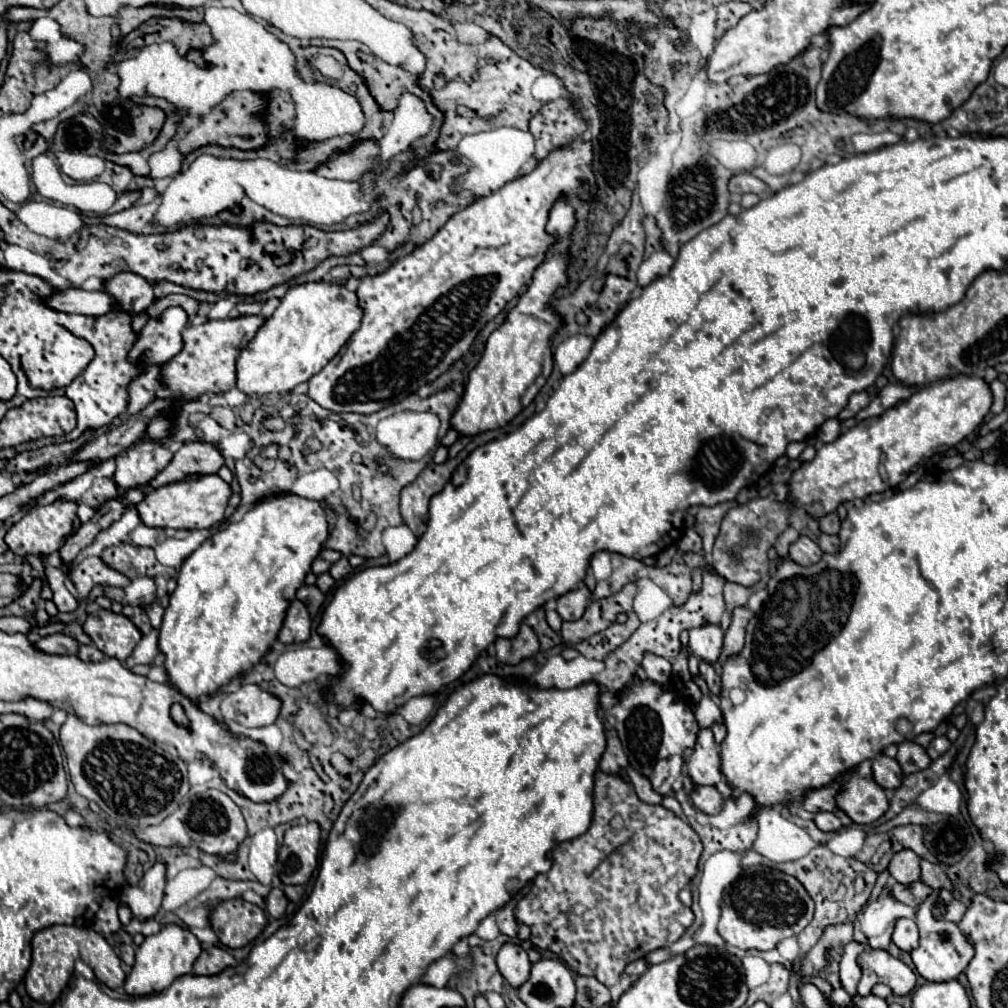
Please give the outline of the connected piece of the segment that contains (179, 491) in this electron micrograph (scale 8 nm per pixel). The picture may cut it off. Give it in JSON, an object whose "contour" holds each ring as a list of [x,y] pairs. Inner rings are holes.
{"contour":[[[197,475],[195,479],[167,483],[163,487],[147,491],[137,505],[141,521],[149,527],[173,527],[173,529],[205,529],[225,519],[225,507],[231,497],[231,487],[219,475]]]}

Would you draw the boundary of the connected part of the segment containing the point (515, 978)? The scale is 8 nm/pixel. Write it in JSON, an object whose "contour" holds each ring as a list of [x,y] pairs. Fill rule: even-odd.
{"contour":[[[505,943],[501,951],[497,953],[497,967],[501,975],[513,985],[519,987],[523,981],[527,981],[527,973],[531,969],[531,961],[527,957],[527,951],[517,943]]]}

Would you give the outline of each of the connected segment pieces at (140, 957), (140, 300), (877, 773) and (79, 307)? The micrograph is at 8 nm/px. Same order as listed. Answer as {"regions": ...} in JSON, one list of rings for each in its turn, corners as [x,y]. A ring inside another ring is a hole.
{"regions":[[[[175,923],[163,925],[157,935],[145,937],[145,941],[137,947],[137,959],[133,971],[127,975],[125,991],[129,995],[151,995],[153,989],[165,989],[171,981],[175,981],[175,977],[193,971],[193,963],[201,951],[199,939],[187,927],[179,927]]],[[[121,271],[113,275],[107,281],[107,291],[119,297],[119,309],[127,313],[141,313],[155,299],[151,283],[145,277],[139,277],[137,273],[131,271]]],[[[877,755],[873,761],[873,777],[875,783],[883,789],[897,789],[903,779],[903,771],[899,763],[887,755]]],[[[69,287],[65,291],[57,291],[49,297],[47,305],[65,313],[81,313],[81,315],[105,315],[115,309],[117,301],[107,291],[83,291],[79,287]]]]}

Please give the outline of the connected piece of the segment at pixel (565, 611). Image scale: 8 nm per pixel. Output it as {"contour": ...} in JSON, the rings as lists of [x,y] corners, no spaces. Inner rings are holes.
{"contour":[[[579,585],[577,589],[561,595],[557,599],[557,613],[561,615],[561,619],[563,621],[577,621],[579,617],[583,617],[589,595],[591,595],[591,591],[585,585]]]}

